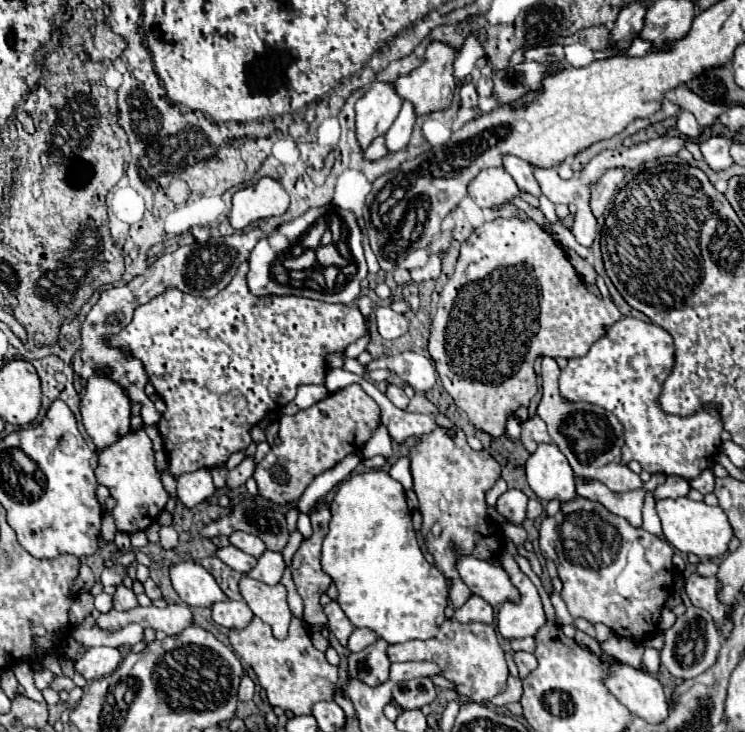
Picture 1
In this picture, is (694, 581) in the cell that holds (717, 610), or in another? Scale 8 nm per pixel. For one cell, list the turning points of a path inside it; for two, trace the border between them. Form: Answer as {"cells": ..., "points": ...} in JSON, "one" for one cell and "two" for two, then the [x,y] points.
{"cells":"one","points":[[709,594]]}

